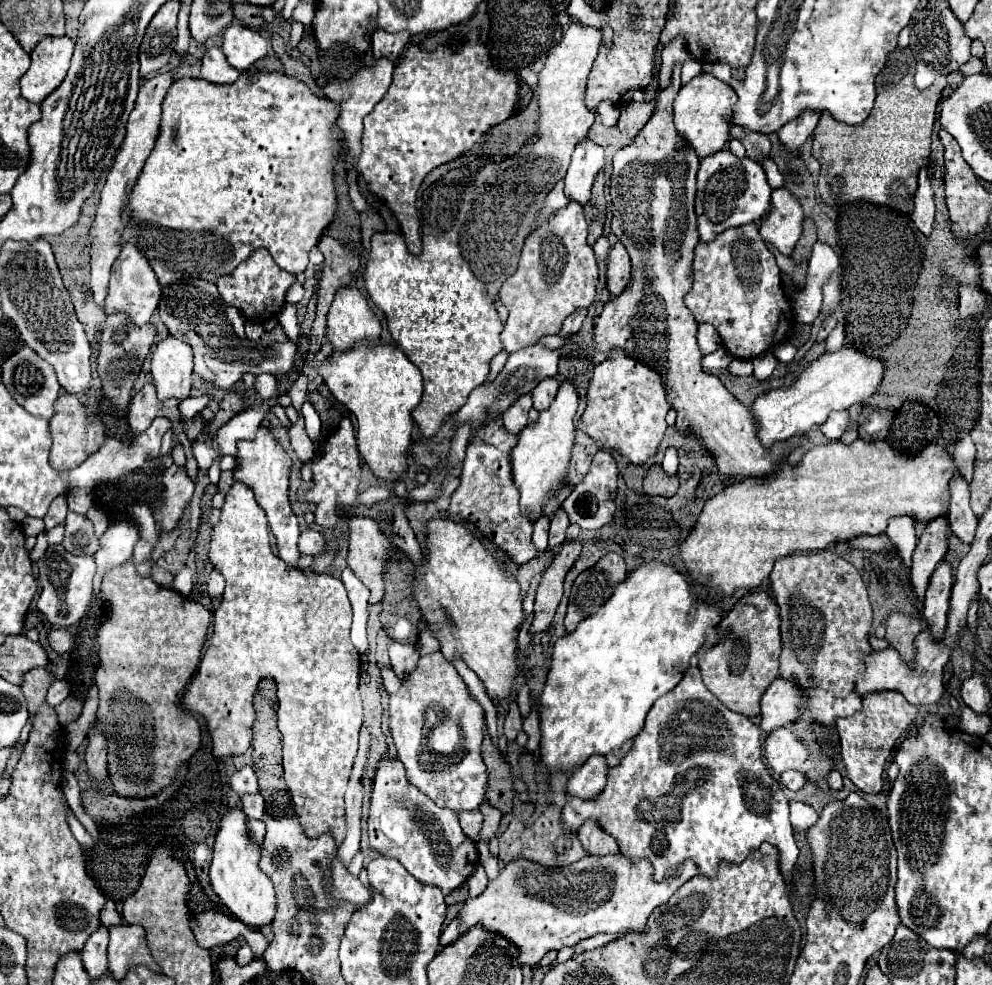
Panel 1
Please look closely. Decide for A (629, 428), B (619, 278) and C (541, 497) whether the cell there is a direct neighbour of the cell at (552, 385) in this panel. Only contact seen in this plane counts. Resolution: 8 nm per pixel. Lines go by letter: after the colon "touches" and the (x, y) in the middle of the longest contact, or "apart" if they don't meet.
A: apart
B: apart
C: touches (553, 399)

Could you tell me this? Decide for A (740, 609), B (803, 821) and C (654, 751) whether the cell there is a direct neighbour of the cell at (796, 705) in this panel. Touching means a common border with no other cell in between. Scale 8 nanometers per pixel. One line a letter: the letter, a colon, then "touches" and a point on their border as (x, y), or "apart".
A: touches (763, 695)
B: apart
C: touches (759, 727)

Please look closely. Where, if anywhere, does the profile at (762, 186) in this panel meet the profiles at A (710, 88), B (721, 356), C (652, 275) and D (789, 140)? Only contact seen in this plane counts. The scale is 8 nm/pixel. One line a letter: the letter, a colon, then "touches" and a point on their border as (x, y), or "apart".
A: touches (714, 154)
B: apart
C: touches (694, 200)
D: apart

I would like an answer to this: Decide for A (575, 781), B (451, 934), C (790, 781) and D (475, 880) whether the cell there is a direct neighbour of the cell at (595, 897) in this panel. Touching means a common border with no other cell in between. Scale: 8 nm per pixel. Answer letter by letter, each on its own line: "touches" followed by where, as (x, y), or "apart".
A: apart
B: touches (458, 925)
C: apart
D: touches (481, 893)

